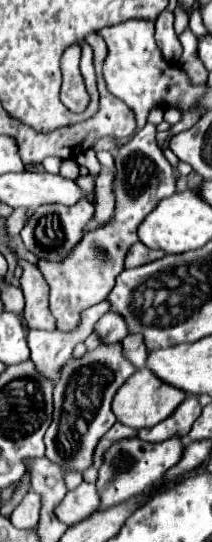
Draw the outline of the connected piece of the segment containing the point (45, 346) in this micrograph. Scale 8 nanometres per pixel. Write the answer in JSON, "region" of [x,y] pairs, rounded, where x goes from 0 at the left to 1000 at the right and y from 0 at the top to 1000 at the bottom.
{"region":[[[476,557],[458,565],[429,565],[420,572],[392,576],[382,587],[382,601],[344,613],[212,613],[212,609],[146,609],[127,616],[127,631],[146,642],[146,664],[165,672],[175,683],[193,683],[193,690],[241,701],[250,708],[269,708],[278,701],[278,686],[297,679],[297,672],[335,661],[335,649],[354,642],[354,635],[392,631],[429,609],[439,598],[514,572],[514,557]]]}

